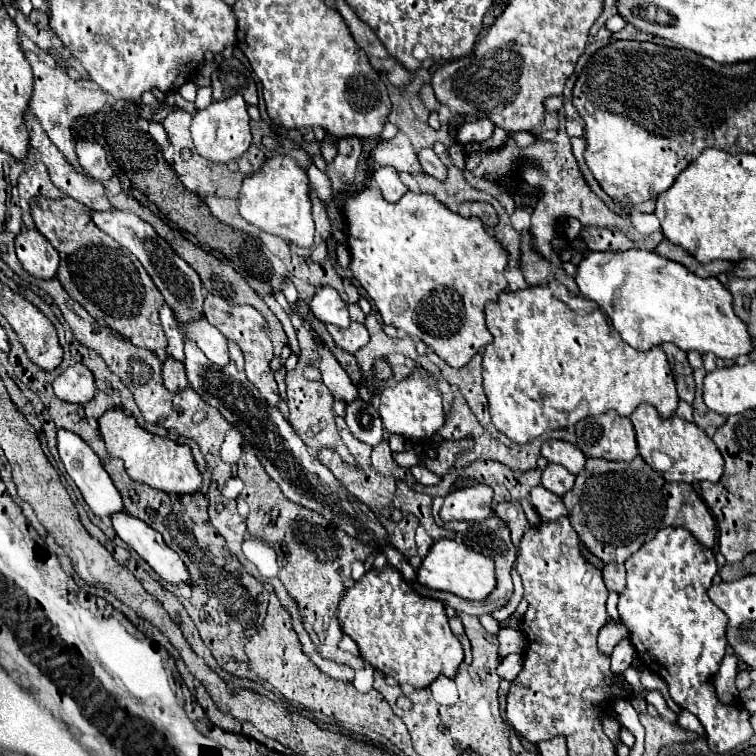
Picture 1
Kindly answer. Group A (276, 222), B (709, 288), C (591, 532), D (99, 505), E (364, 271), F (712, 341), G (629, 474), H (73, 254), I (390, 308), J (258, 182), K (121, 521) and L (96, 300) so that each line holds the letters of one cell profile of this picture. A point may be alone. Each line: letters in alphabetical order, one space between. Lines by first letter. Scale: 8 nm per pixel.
A J
B F
C G
D
E I
H L
K

